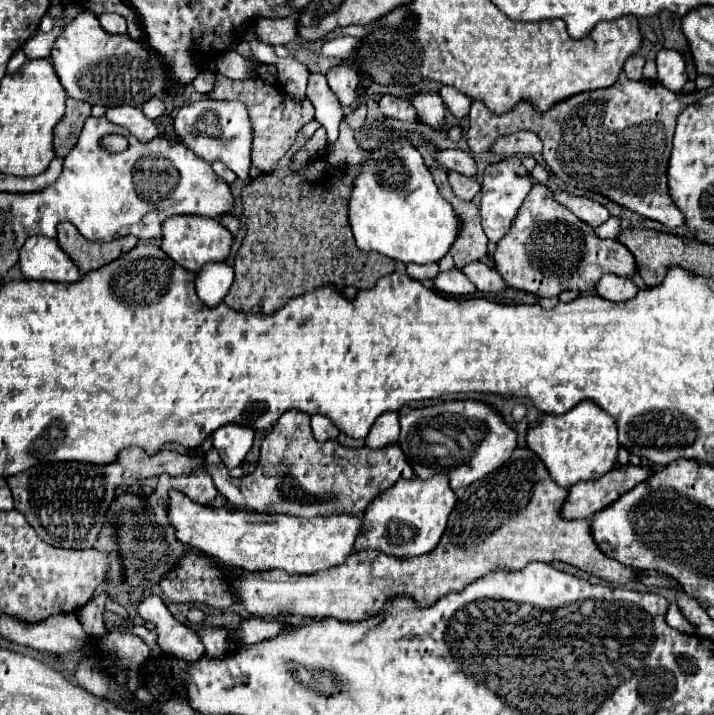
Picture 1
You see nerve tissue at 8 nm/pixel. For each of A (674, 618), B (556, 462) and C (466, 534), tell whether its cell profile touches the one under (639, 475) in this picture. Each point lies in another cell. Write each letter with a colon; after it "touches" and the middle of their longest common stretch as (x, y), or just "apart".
A: apart
B: touches (593, 479)
C: touches (570, 519)

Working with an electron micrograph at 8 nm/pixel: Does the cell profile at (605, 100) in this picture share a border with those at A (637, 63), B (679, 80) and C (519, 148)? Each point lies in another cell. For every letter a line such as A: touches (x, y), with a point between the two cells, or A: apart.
A: touches (629, 77)
B: touches (666, 88)
C: touches (536, 135)

